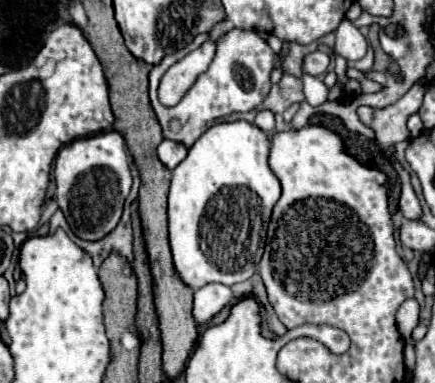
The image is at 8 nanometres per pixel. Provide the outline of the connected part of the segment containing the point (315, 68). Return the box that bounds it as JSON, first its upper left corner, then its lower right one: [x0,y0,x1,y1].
[303,51,329,75]

